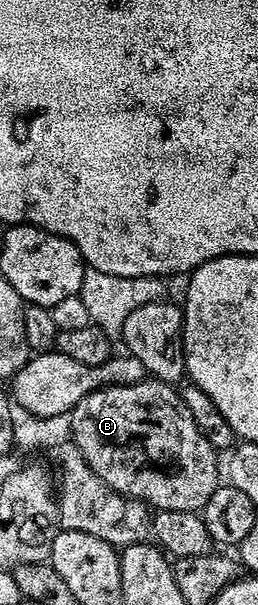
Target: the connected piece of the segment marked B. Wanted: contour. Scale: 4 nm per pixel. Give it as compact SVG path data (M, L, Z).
M145 378L139 380L137 384L110 384L107 388L97 388L95 392L91 392L89 396L82 398L72 407L71 420L71 443L78 446L82 458L90 466L90 470L94 470L94 474L98 474L98 478L102 478L102 482L106 482L106 486L110 486L118 494L129 496L131 500L140 500L147 504L149 509L200 512L206 506L206 502L210 502L210 494L214 494L214 490L221 487L222 468L221 465L220 468L216 465L217 449L213 448L212 443L204 437L202 430L198 430L198 426L194 426L194 418L190 418L190 410L186 410L184 399L180 397L179 391L173 385L165 384L163 380Z

